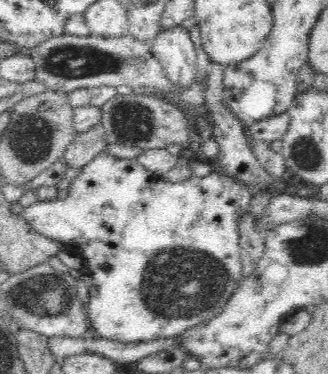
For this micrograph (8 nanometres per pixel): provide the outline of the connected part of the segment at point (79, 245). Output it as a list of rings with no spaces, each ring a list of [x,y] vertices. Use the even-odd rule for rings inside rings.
[[[104,151],[99,156],[96,156],[93,161],[87,163],[87,165],[80,168],[78,172],[71,174],[70,187],[68,194],[65,198],[55,198],[54,200],[47,200],[43,202],[36,201],[34,204],[24,208],[24,211],[22,213],[24,219],[29,223],[29,226],[35,229],[35,231],[37,231],[43,237],[48,237],[53,241],[60,241],[61,243],[63,243],[67,252],[70,252],[71,254],[76,253],[79,257],[82,257],[89,262],[89,267],[87,268],[86,273],[91,276],[92,285],[89,288],[86,303],[86,313],[90,325],[93,326],[93,329],[95,329],[95,336],[103,337],[105,339],[110,339],[113,341],[119,341],[121,343],[141,343],[145,341],[153,341],[155,339],[167,339],[167,337],[179,337],[179,335],[185,332],[186,329],[194,328],[196,325],[206,323],[206,321],[209,321],[211,318],[217,317],[218,312],[220,312],[223,309],[223,306],[227,303],[227,301],[229,301],[229,298],[233,295],[233,292],[235,291],[235,289],[237,289],[237,286],[242,279],[242,257],[240,256],[241,246],[239,246],[240,237],[238,226],[240,218],[244,215],[244,213],[248,213],[249,211],[251,211],[251,199],[253,199],[255,191],[256,190],[254,190],[247,184],[243,184],[242,182],[239,182],[238,180],[235,180],[228,175],[221,174],[220,172],[215,171],[212,171],[205,177],[197,177],[192,175],[190,178],[185,179],[184,181],[175,183],[164,181],[160,176],[157,177],[156,175],[151,174],[148,169],[145,169],[145,167],[141,166],[137,162],[137,159],[119,159],[119,157],[114,157],[113,155],[105,153]]]

